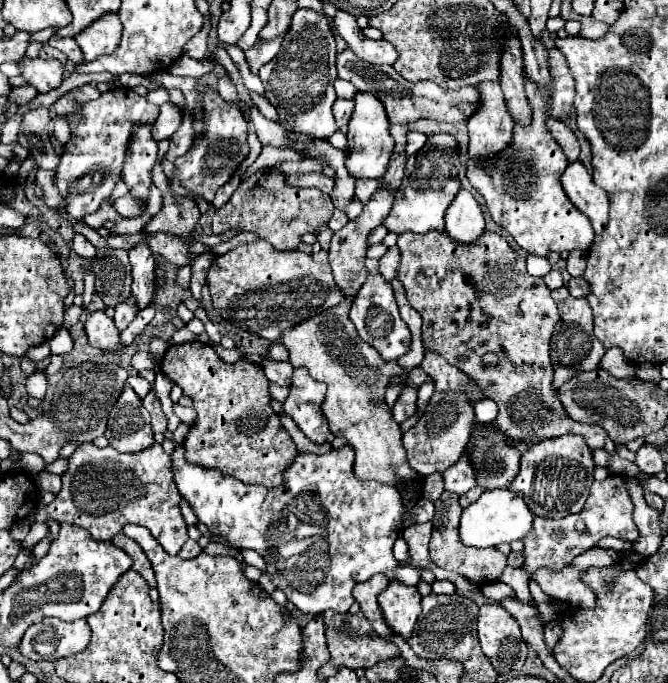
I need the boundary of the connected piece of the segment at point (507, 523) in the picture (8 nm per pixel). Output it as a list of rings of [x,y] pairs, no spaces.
[[[493,489],[485,491],[475,503],[463,509],[459,519],[459,537],[467,547],[495,547],[499,543],[511,543],[515,539],[523,539],[533,523],[533,513],[525,505],[523,497],[511,493],[509,489]]]

